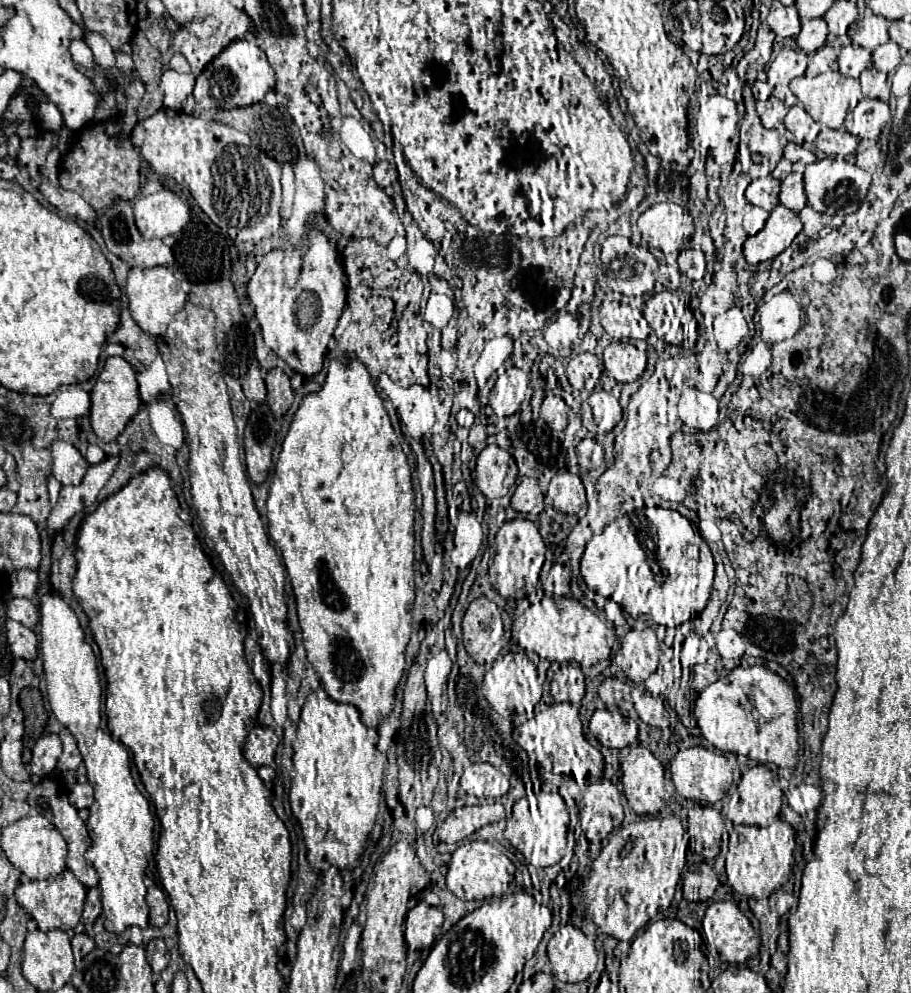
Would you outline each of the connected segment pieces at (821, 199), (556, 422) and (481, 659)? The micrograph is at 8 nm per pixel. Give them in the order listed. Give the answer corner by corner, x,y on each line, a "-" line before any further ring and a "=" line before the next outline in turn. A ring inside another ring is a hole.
823,158
805,166
803,186
805,186
807,204
811,208
815,208
817,212
825,212
825,214
845,216
845,214
855,212
865,200
865,194
871,186
871,174
845,158
=
553,394
545,396
539,416
549,424
551,430
563,430
567,426
567,414
569,414
569,406
563,402
563,398
=
487,596
475,598
462,621
463,644
467,654
483,666
491,666
503,648
503,622
495,602

